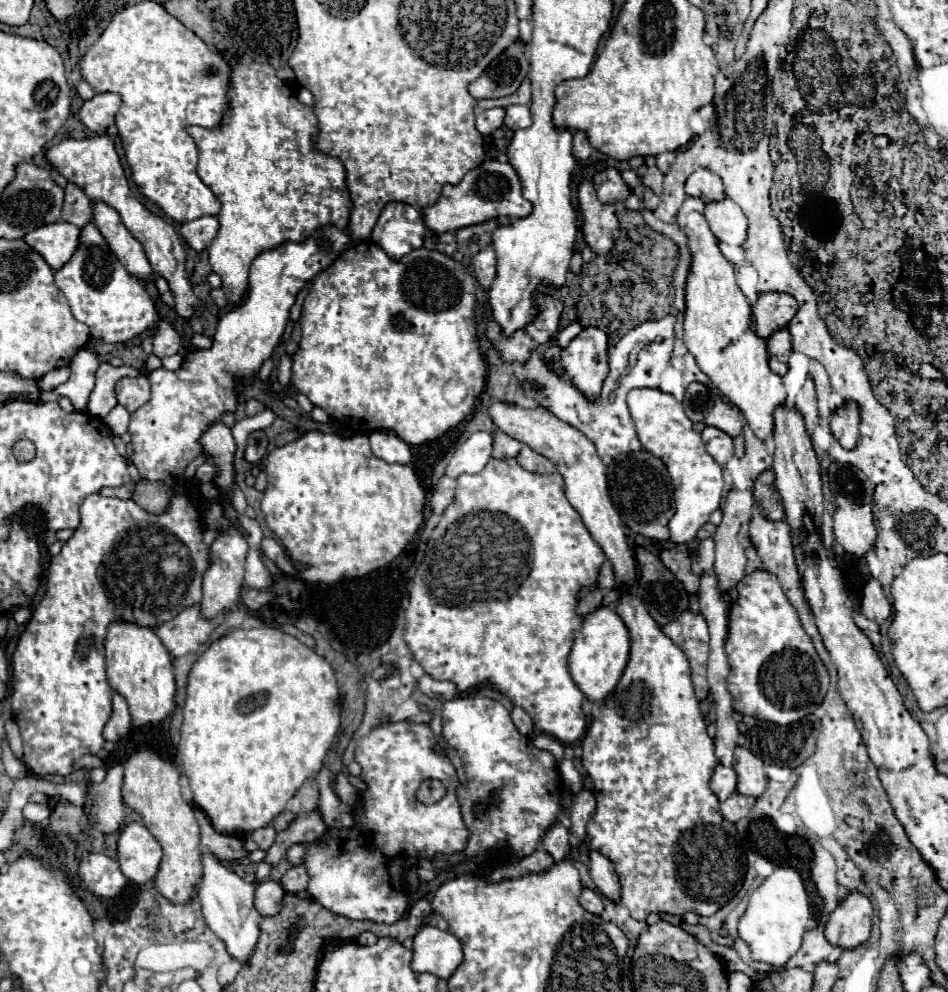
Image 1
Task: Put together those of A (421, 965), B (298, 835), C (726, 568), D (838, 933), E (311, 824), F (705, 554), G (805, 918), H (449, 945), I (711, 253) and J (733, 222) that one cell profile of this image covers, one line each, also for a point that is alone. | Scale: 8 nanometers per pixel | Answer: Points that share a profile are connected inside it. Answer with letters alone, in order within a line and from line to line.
A H
B E
C
D
F
G
I
J

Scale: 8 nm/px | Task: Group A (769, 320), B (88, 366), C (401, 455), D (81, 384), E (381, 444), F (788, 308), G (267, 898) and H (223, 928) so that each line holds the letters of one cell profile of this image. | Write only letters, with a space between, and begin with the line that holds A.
A F
B D
C E
G
H

